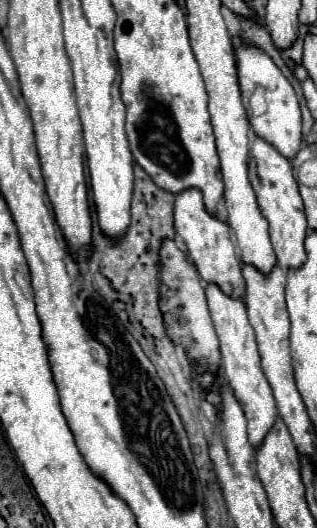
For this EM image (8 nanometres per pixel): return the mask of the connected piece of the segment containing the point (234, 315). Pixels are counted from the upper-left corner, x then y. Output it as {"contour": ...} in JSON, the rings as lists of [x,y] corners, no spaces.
{"contour":[[[208,284],[206,286],[206,298],[208,298],[208,310],[214,322],[214,330],[216,336],[220,340],[220,354],[222,354],[222,374],[226,378],[226,382],[232,386],[236,400],[240,402],[244,416],[248,420],[248,440],[254,448],[260,446],[260,442],[264,440],[266,432],[272,428],[274,420],[276,420],[276,402],[272,396],[272,388],[260,368],[260,354],[258,354],[258,346],[256,346],[256,338],[254,338],[254,330],[248,322],[246,316],[246,306],[244,300],[240,298],[232,298],[226,296],[216,284]]]}

